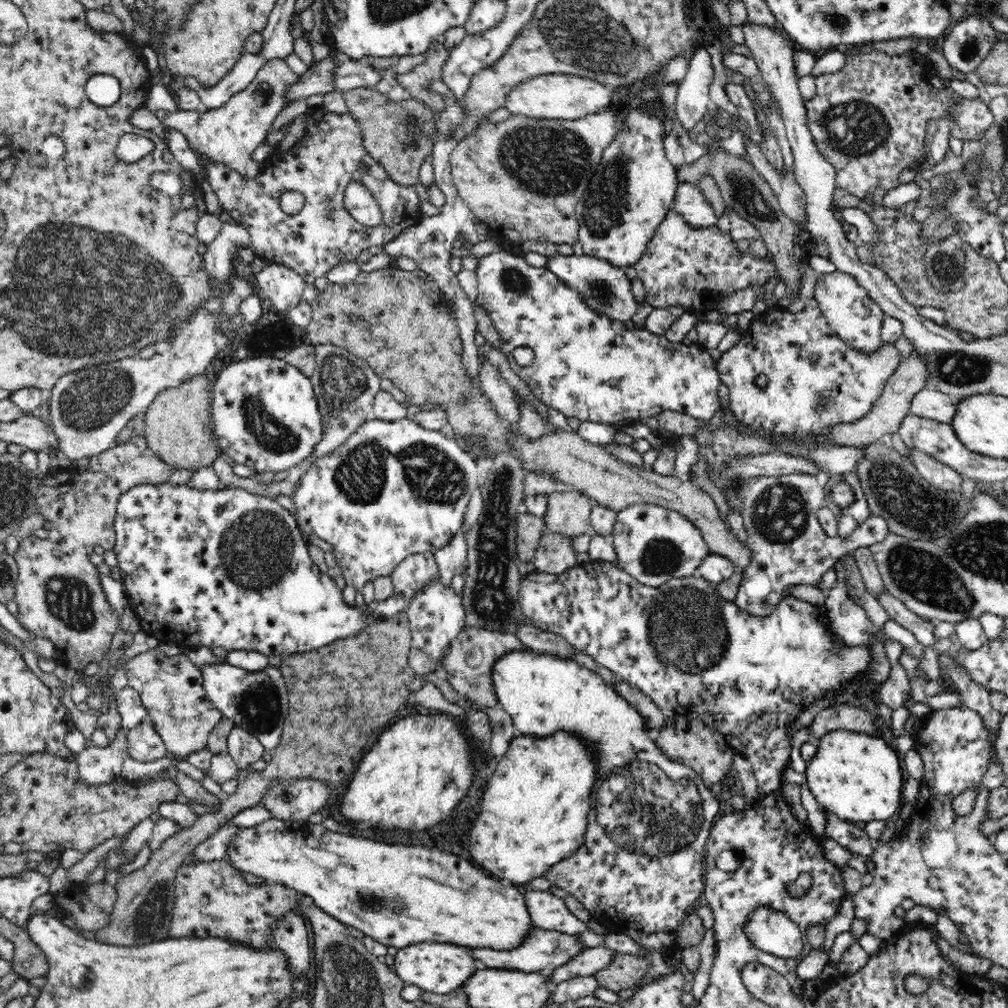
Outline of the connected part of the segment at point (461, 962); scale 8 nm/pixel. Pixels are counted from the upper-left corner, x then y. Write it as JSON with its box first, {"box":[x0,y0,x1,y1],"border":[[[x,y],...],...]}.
{"box":[392,942,486,994],"border":[[[422,942],[412,944],[396,950],[393,957],[392,970],[406,985],[414,984],[414,986],[421,988],[422,992],[435,992],[436,994],[456,992],[476,970],[486,969],[482,961],[476,961],[470,957],[467,947],[449,943]]]}

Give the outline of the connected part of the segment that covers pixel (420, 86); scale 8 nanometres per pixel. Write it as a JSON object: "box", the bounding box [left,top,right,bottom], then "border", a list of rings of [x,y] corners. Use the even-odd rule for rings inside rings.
{"box":[395,39,449,113],"border":[[[441,39],[434,42],[429,49],[429,54],[424,64],[415,66],[407,74],[399,73],[395,80],[406,88],[412,98],[427,104],[438,113],[444,108],[443,95],[426,90],[426,84],[432,80],[440,80],[440,68],[444,64],[444,58],[448,56],[449,50],[441,44]]]}

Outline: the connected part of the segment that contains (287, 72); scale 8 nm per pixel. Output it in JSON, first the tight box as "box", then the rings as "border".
{"box":[161,58,303,179],"border":[[[273,58],[262,66],[244,90],[230,94],[230,98],[222,106],[202,111],[179,108],[176,112],[167,113],[161,122],[167,129],[180,131],[203,160],[227,165],[244,179],[256,178],[263,163],[252,161],[252,152],[264,143],[274,120],[290,102],[287,100],[287,90],[299,83],[302,77],[303,74],[294,73],[284,59]]]}

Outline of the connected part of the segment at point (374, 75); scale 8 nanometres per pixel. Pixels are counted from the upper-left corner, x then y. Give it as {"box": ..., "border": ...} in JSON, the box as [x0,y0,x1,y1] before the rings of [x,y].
{"box":[332,57,380,91],"border":[[[340,57],[340,61],[334,68],[332,83],[334,90],[344,91],[358,88],[374,88],[380,82],[380,73],[367,61],[354,61],[350,58]]]}

